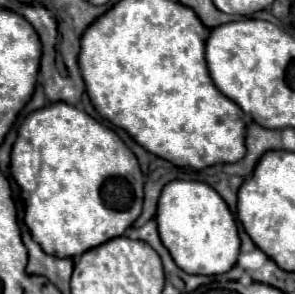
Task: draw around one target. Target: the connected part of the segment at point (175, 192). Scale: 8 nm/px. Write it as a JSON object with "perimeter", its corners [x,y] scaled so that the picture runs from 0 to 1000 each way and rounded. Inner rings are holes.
{"perimeter":[[[576,616],[542,663],[529,759],[556,840],[631,929],[746,935],[793,908],[814,854],[807,779],[773,697],[712,629],[678,616]]]}

